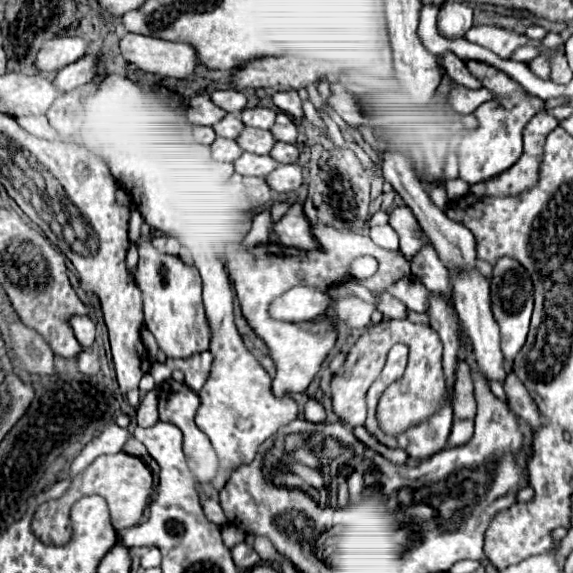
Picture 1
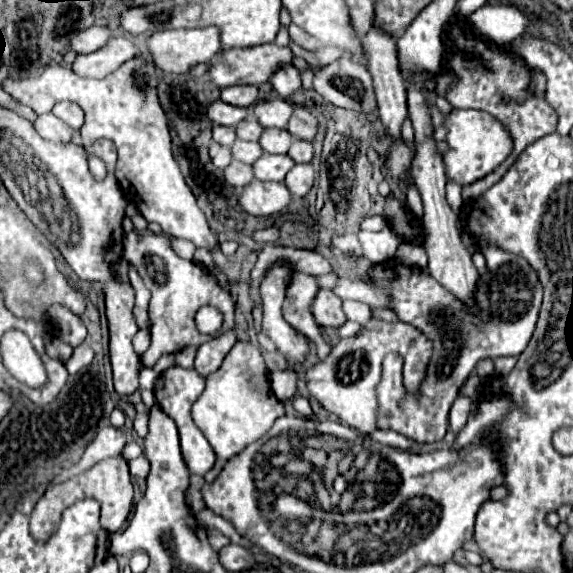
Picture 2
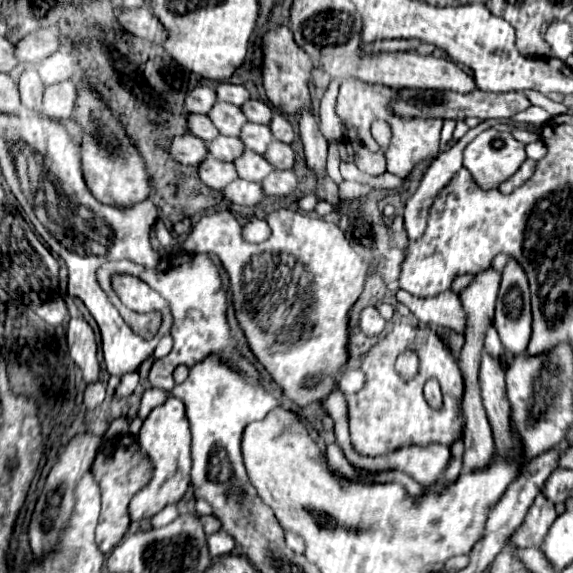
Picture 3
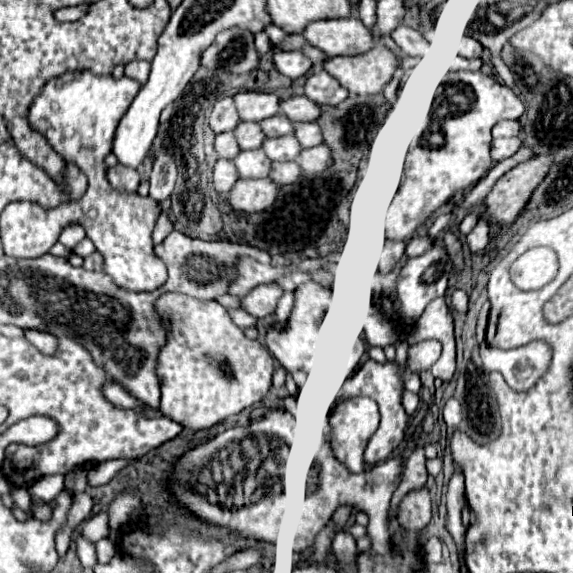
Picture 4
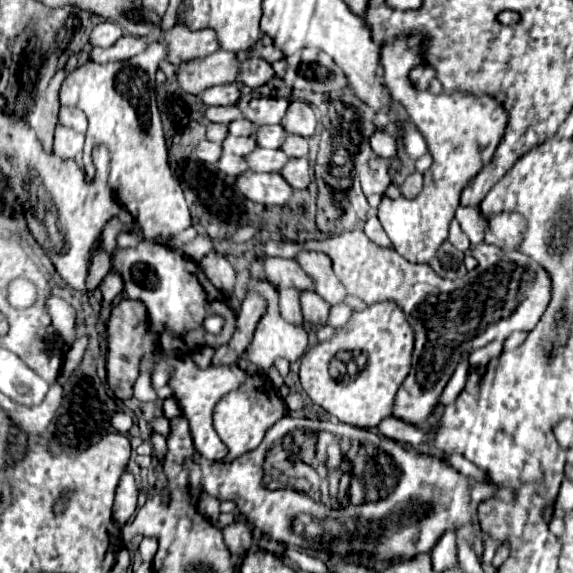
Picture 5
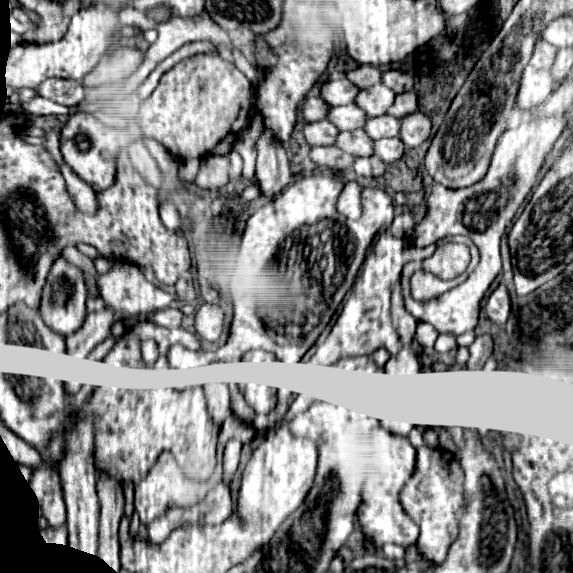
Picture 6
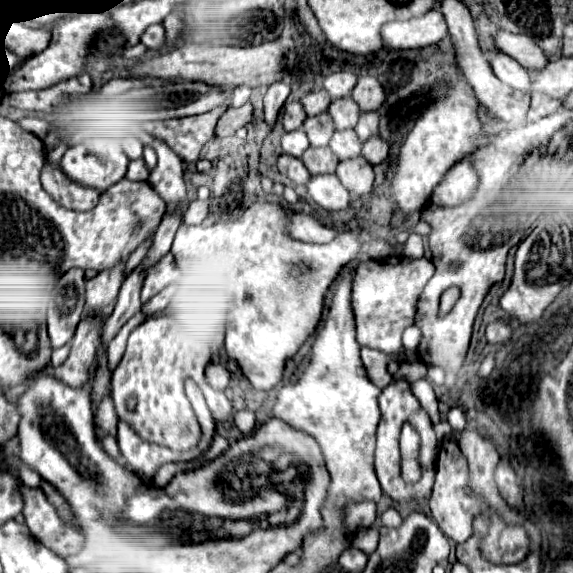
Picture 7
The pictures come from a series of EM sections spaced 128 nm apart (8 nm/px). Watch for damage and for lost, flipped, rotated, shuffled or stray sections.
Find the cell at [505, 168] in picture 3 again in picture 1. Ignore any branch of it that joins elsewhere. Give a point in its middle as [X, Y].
[487, 152]

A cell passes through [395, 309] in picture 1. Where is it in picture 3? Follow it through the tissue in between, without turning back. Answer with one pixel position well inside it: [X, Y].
[445, 309]

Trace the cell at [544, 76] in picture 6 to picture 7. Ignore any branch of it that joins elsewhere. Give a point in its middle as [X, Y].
[509, 106]

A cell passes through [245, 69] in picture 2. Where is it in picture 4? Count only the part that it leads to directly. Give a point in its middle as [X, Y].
[368, 74]

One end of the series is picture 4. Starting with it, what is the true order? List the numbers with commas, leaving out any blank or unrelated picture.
4, 5, 2, 1, 7, 3, 6

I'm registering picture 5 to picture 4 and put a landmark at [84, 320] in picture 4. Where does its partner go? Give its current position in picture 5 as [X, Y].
[467, 315]

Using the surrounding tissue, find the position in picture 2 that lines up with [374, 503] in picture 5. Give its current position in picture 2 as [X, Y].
[380, 510]

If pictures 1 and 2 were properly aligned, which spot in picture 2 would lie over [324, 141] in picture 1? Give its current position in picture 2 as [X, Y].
[328, 134]

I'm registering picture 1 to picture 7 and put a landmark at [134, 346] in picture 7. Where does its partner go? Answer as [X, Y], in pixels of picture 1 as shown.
[434, 353]

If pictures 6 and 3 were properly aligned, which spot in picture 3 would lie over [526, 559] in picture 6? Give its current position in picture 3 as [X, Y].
[22, 562]

